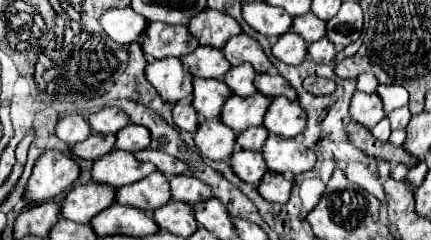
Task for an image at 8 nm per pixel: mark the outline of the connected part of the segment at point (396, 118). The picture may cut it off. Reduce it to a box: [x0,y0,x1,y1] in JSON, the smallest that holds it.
[387,105,411,129]

